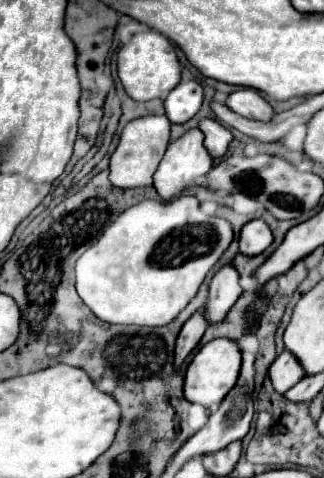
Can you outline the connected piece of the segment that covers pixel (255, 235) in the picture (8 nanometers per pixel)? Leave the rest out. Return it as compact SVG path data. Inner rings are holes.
M252 220L242 228L240 234L240 252L246 256L258 256L266 248L270 248L274 236L264 220Z

